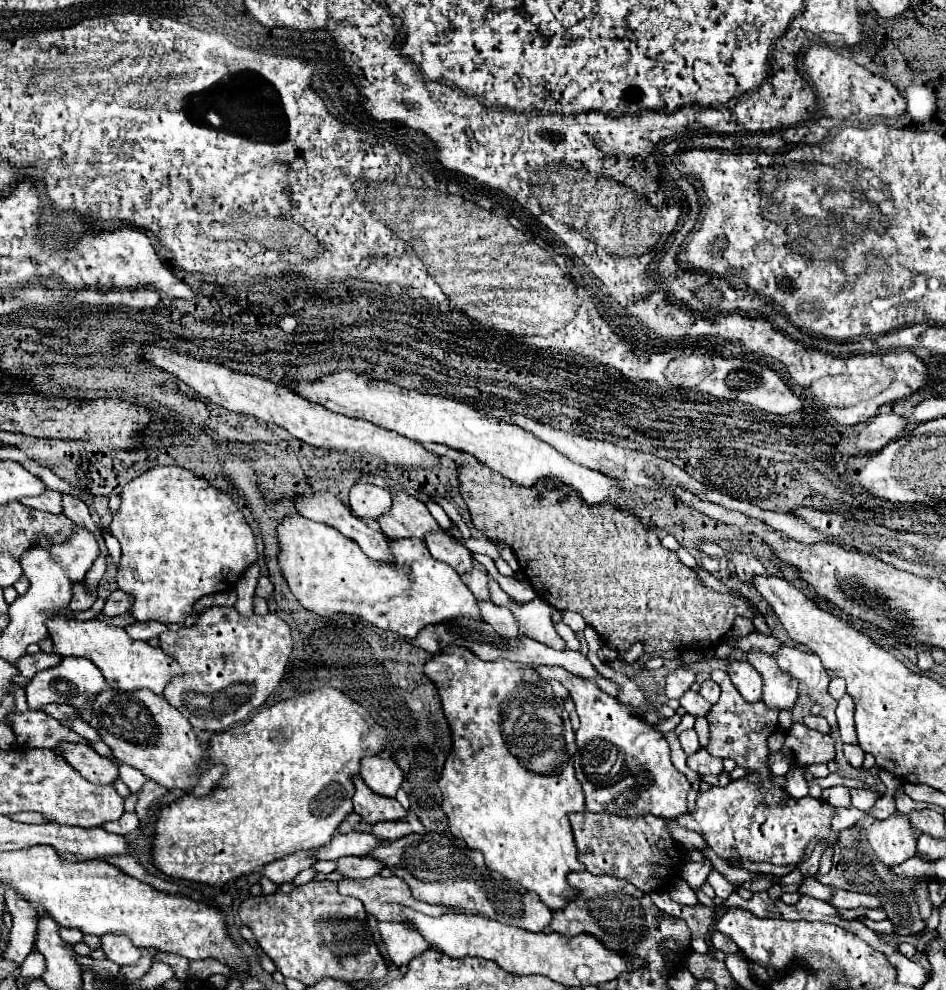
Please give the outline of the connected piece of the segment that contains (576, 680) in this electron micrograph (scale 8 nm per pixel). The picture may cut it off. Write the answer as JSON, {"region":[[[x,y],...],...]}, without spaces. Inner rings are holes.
{"region":[[[534,667],[544,681],[560,681],[576,703],[580,729],[576,731],[578,751],[574,767],[584,787],[586,809],[592,813],[610,811],[622,817],[652,813],[662,819],[676,819],[686,813],[690,781],[670,761],[670,747],[664,735],[634,715],[620,701],[604,693],[594,681],[568,673],[562,667]]]}

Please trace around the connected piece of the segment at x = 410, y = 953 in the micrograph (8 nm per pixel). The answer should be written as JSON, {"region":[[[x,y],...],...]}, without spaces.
{"region":[[[378,923],[382,941],[386,943],[388,957],[396,967],[408,965],[416,955],[422,955],[428,949],[424,937],[408,923]]]}

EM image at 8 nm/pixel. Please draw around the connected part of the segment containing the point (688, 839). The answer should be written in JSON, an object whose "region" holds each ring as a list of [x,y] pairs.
{"region":[[[668,823],[668,831],[672,831],[672,839],[676,839],[676,843],[686,849],[686,851],[694,851],[694,849],[702,849],[706,845],[706,841],[696,833],[690,831],[686,827],[680,827],[676,823]]]}

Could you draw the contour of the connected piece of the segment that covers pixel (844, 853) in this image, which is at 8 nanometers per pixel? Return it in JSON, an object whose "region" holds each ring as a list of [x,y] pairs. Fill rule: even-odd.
{"region":[[[856,827],[840,831],[838,843],[834,845],[832,869],[828,875],[816,875],[816,879],[824,885],[834,887],[834,889],[864,893],[864,895],[872,895],[872,897],[880,899],[882,909],[888,915],[888,921],[894,925],[894,935],[902,935],[902,937],[920,935],[926,927],[926,921],[920,919],[920,909],[916,907],[916,895],[914,895],[914,887],[918,885],[920,879],[896,875],[890,867],[884,867],[884,863],[880,863],[876,853],[872,853],[866,833]]]}

